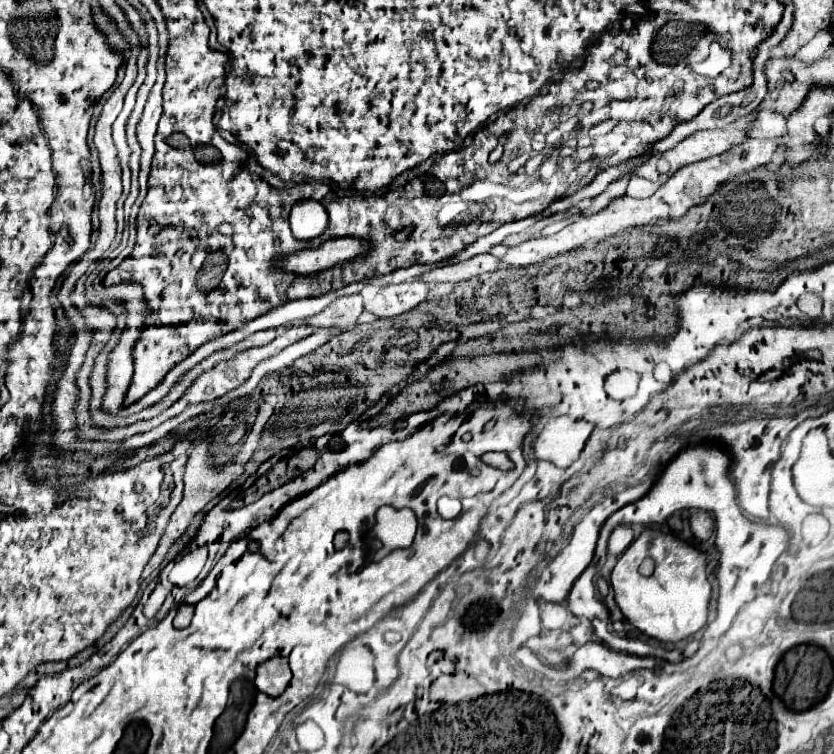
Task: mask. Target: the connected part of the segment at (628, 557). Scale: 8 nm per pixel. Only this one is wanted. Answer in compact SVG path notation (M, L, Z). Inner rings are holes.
M646 529L622 553L612 571L612 589L622 615L644 635L666 643L682 641L704 627L712 591L706 579L706 555L672 535L652 529ZM648 555L656 561L656 569L650 577L644 577L640 563Z

